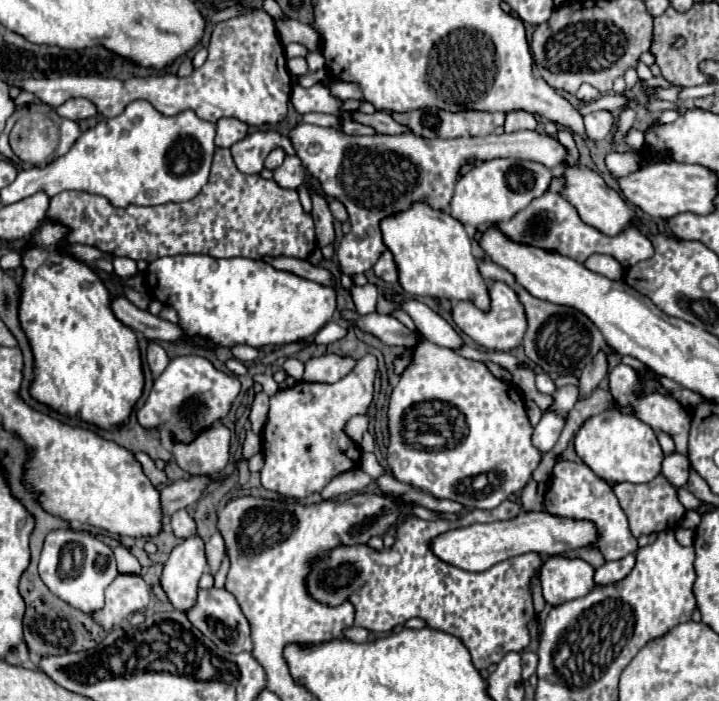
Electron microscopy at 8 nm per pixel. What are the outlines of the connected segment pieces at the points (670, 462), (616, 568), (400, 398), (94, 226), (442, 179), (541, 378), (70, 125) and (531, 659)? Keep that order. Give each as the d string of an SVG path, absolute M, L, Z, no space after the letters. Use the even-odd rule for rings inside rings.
M673 453L673 455L667 455L663 459L663 477L673 485L673 487L683 487L687 483L687 477L689 477L689 463L687 459L683 459L683 455L679 453Z
M627 555L627 559L615 561L615 563L605 563L595 571L595 583L597 585L615 585L623 581L631 569L635 567L635 555Z
M391 311L405 327L417 335L417 345L413 349L413 361L403 371L397 387L391 391L389 409L387 409L387 427L389 427L389 445L387 445L387 465L393 471L395 479L409 483L415 489L429 493L437 499L451 499L461 503L467 509L495 509L511 493L521 491L531 473L541 461L541 453L531 447L533 427L525 413L525 403L513 383L497 379L485 363L469 361L457 355L451 349L435 347L433 343L423 341L421 333L411 323L411 317L405 311ZM485 475L487 483L475 483L477 477Z
M229 149L215 151L213 169L207 185L201 189L197 197L189 201L167 203L157 207L127 205L123 209L117 209L111 207L111 203L107 203L107 199L99 195L87 195L85 191L61 191L59 195L51 197L47 219L53 223L61 223L69 229L67 235L63 237L63 241L67 243L91 245L113 257L129 257L135 261L145 259L149 263L163 255L183 255L183 253L205 253L211 257L249 257L249 259L285 255L307 259L317 247L313 219L309 213L303 211L297 191L283 189L275 181L267 181L261 175L243 175L235 167Z
M295 125L287 131L297 157L303 161L309 177L319 183L325 197L341 201L349 213L351 231L337 249L339 265L345 275L369 271L383 251L387 251L379 223L385 217L409 209L413 203L427 203L435 211L445 211L453 197L459 169L471 161L489 161L497 157L515 157L541 163L549 169L567 159L565 147L551 135L537 131L517 131L485 137L459 139L423 139L413 133L399 135L345 135L339 129L317 125Z
M537 373L535 375L535 387L537 387L537 391L539 393L543 393L545 395L552 395L555 393L555 383L553 383L553 379L547 375L547 373Z
M59 119L57 121L57 125L61 127L61 137L59 137L59 149L55 151L55 155L53 157L59 157L59 155L65 155L71 147L73 147L73 143L75 143L75 139L79 139L79 135L81 135L81 131L79 131L79 125L75 123L75 121L69 121L69 119Z
M523 651L523 679L529 679L537 669L537 655L531 651Z

